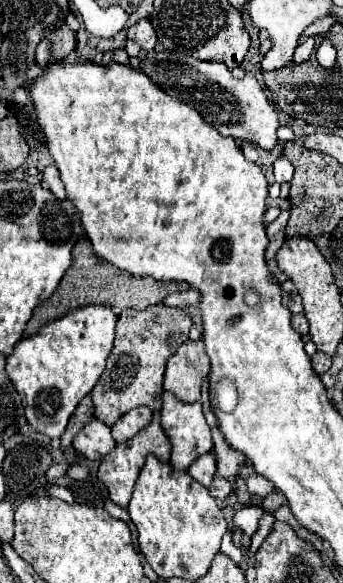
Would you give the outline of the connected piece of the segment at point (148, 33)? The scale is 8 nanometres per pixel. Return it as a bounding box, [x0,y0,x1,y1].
[128,19,156,51]

